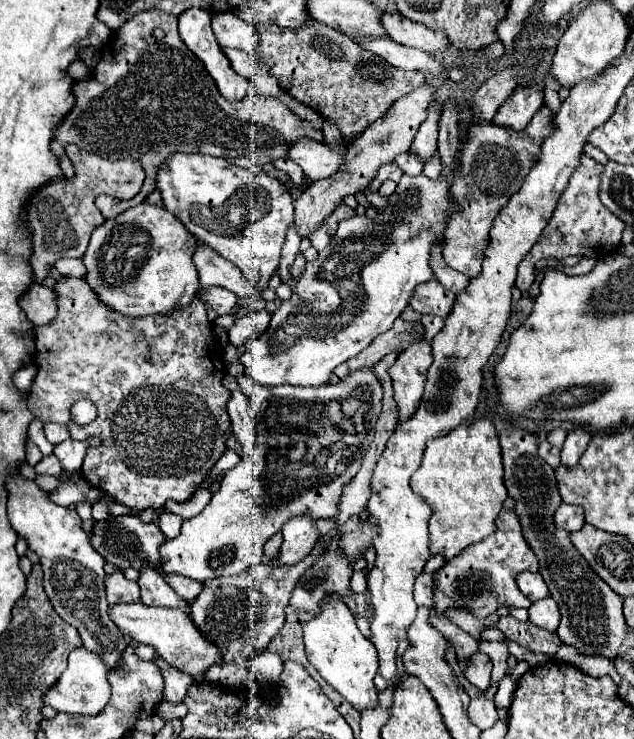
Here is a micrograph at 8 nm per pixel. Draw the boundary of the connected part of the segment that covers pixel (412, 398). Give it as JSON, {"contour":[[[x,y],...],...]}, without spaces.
{"contour":[[[420,339],[408,349],[404,349],[396,363],[390,367],[392,387],[394,387],[394,401],[398,405],[398,423],[408,421],[422,399],[426,371],[432,363],[432,347]]]}

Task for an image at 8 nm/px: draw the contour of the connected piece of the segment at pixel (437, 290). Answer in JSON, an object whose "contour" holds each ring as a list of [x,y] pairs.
{"contour":[[[430,279],[418,289],[414,289],[414,297],[410,297],[410,307],[422,315],[438,315],[446,317],[450,313],[450,305],[454,305],[456,293],[442,287],[436,279]]]}

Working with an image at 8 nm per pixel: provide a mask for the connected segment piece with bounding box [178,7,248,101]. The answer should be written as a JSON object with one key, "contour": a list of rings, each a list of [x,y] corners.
{"contour":[[[192,7],[192,9],[188,9],[186,13],[180,13],[180,15],[178,15],[178,31],[180,31],[182,41],[188,45],[188,49],[206,65],[206,69],[208,69],[208,73],[212,75],[212,79],[216,81],[218,91],[222,93],[222,97],[226,97],[228,101],[242,101],[242,97],[246,97],[248,81],[246,81],[242,75],[238,75],[238,73],[230,67],[228,57],[224,55],[222,47],[218,45],[214,33],[212,33],[210,13],[206,13],[204,9],[198,9],[198,7]]]}

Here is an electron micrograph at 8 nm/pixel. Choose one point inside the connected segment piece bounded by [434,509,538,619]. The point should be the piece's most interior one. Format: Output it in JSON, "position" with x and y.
{"position":[482,577]}

